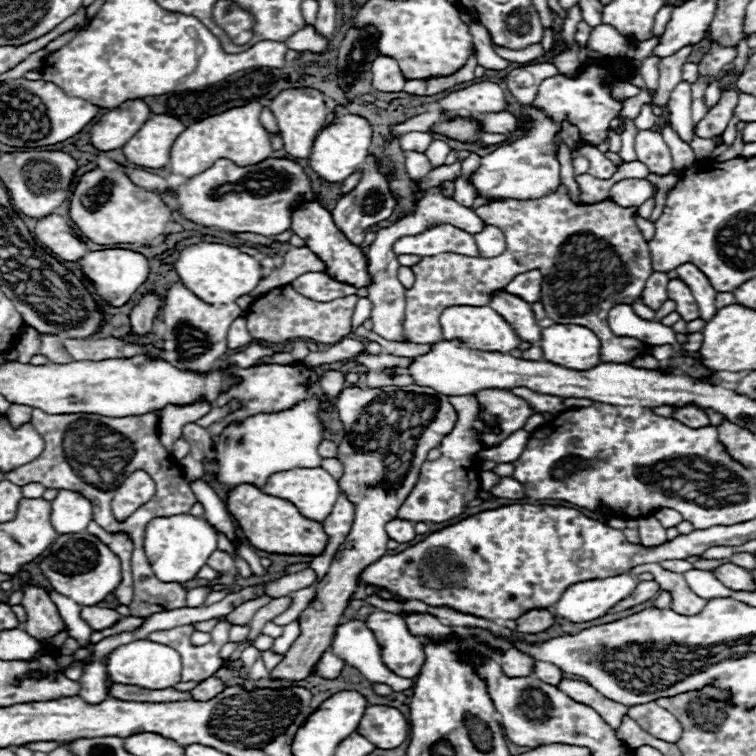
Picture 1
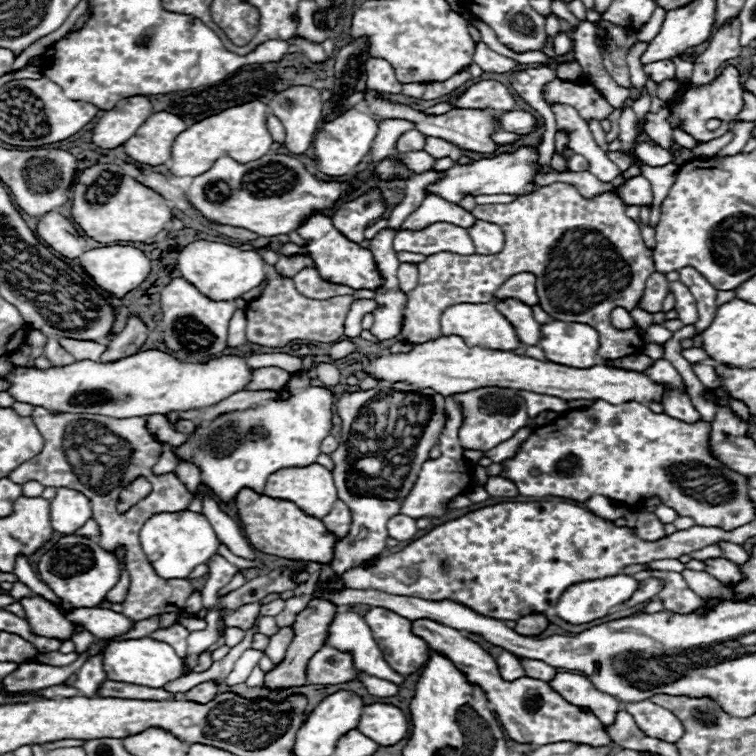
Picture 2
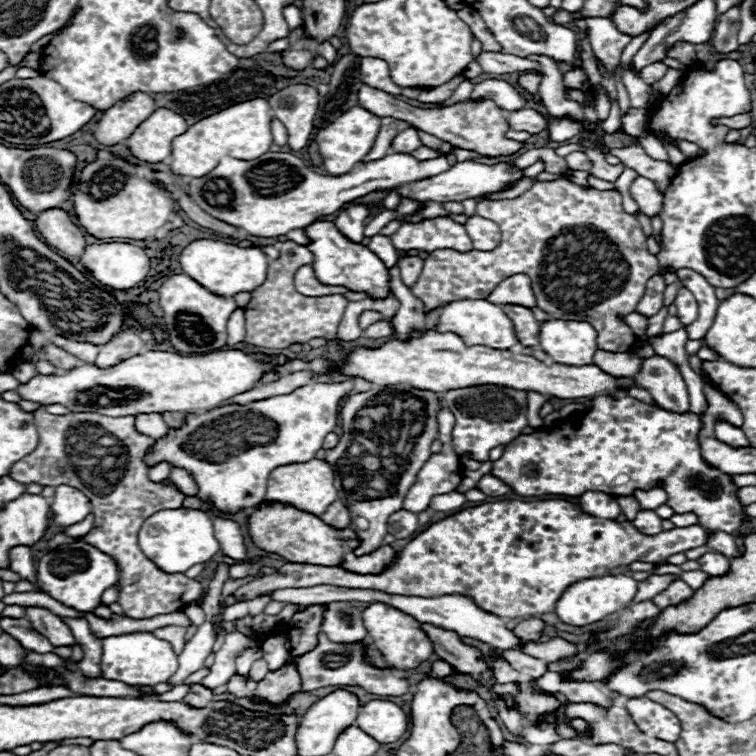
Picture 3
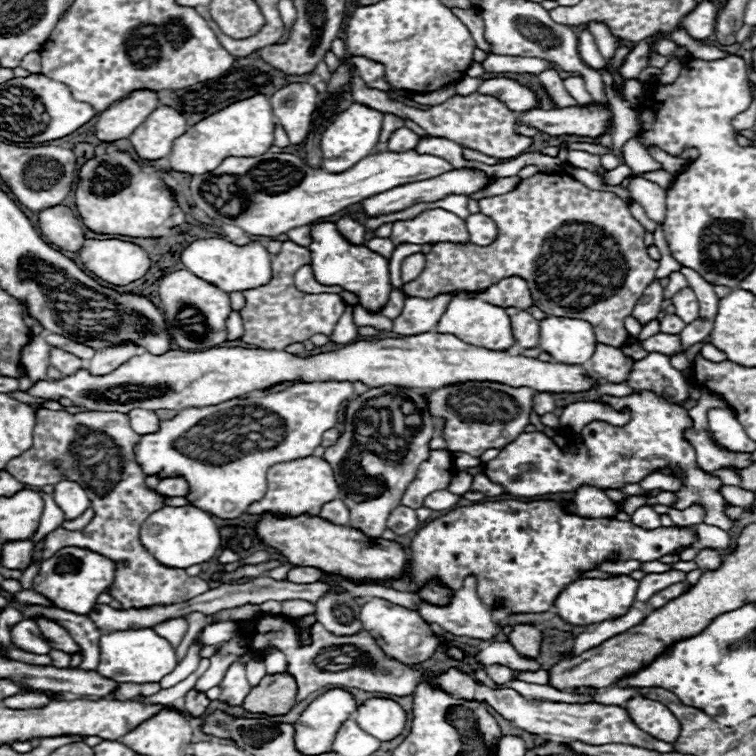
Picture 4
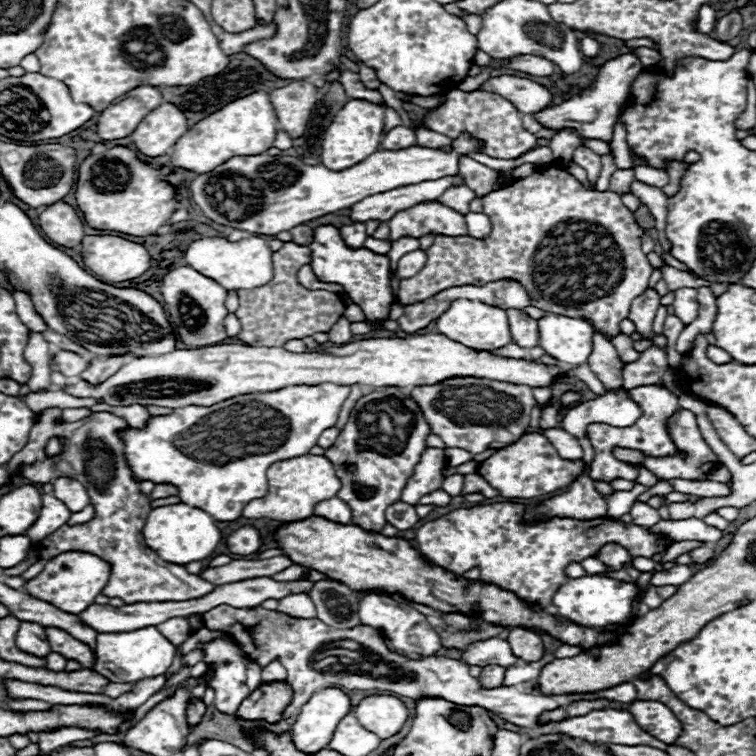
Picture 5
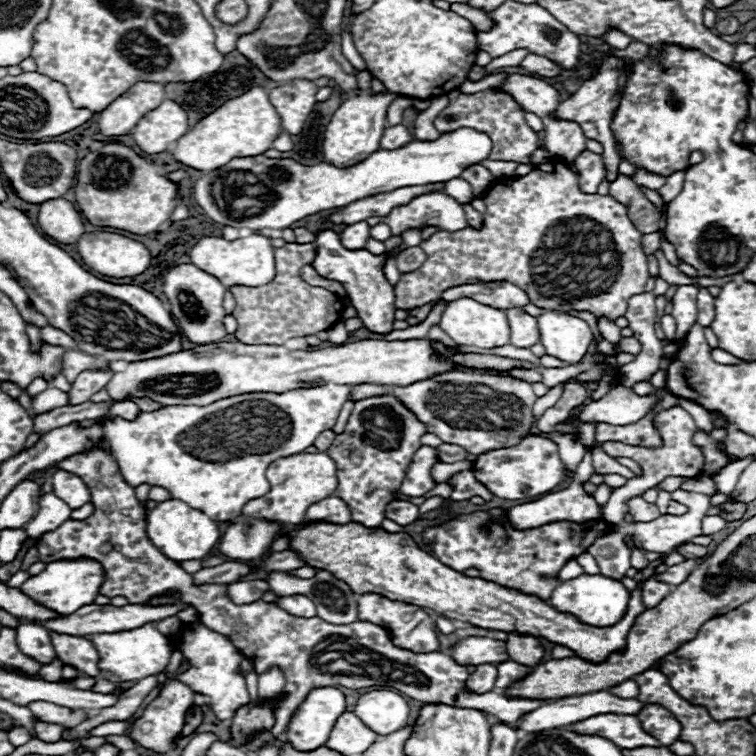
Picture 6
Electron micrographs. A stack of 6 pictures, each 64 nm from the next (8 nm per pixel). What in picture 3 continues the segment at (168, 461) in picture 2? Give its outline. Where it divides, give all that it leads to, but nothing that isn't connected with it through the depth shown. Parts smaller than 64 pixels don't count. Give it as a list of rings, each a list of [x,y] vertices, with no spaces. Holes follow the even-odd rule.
[[[160,462],[150,468],[150,480],[164,480],[172,472],[172,466],[168,462]]]

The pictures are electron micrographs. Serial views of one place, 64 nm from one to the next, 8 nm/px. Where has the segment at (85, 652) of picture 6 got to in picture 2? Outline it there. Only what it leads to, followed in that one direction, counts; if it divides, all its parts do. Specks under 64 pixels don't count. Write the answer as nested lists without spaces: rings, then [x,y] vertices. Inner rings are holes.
[[[26,596],[20,600],[26,610],[26,622],[36,636],[68,640],[72,636],[72,622],[58,612],[58,608],[44,596]]]

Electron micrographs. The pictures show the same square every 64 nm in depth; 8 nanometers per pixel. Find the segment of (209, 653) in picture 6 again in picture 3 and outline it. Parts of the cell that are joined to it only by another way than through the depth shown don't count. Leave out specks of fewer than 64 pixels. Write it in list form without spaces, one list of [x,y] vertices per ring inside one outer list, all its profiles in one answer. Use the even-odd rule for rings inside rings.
[[[232,676],[228,682],[228,692],[236,694],[236,696],[246,696],[246,678]]]

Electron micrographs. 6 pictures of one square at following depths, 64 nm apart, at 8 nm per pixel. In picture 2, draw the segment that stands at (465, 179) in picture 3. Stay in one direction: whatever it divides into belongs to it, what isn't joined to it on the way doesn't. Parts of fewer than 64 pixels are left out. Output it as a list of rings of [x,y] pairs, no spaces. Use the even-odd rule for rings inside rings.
[[[518,146],[514,150],[506,150],[502,154],[496,154],[492,158],[482,158],[482,160],[476,160],[472,164],[464,164],[464,166],[452,166],[446,176],[428,186],[428,192],[434,192],[438,196],[442,196],[444,200],[448,202],[460,202],[462,196],[468,192],[468,194],[512,194],[512,196],[526,196],[530,192],[534,192],[538,186],[534,184],[534,178],[538,174],[548,174],[548,172],[554,172],[552,166],[542,166],[540,170],[536,170],[536,164],[538,162],[538,148],[532,148],[532,146]]]

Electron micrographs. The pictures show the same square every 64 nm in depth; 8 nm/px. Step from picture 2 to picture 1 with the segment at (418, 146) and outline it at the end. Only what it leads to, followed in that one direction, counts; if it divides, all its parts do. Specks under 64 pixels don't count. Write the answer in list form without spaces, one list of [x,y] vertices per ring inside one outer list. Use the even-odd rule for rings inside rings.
[[[408,132],[400,136],[400,148],[402,150],[412,150],[412,152],[426,152],[434,138],[428,132]]]

